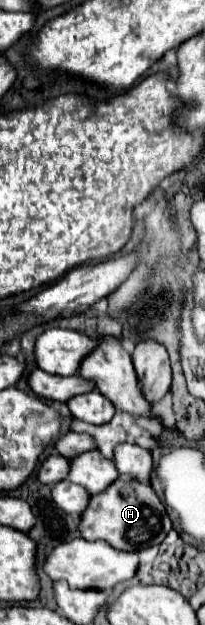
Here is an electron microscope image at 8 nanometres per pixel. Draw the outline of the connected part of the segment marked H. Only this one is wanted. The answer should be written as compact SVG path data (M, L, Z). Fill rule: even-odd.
M115 479L105 491L91 495L87 509L81 513L77 529L81 537L87 541L103 539L119 551L141 551L143 547L147 547L147 541L149 545L157 545L165 539L165 535L171 529L171 519L165 511L165 505L151 489L151 485L143 485L139 481ZM163 521L165 521L165 533L163 533Z

